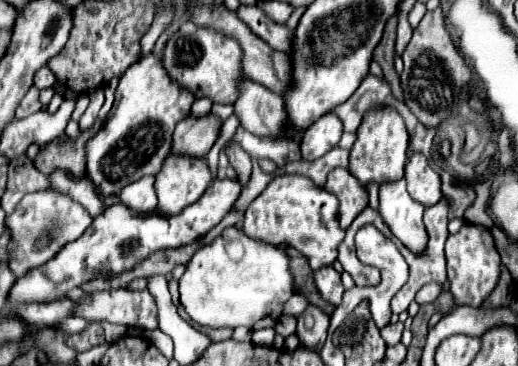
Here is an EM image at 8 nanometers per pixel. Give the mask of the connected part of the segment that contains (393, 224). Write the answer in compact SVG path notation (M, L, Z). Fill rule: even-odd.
M404 179L398 183L384 183L380 187L380 215L392 235L398 237L414 255L422 255L428 243L422 211L424 207L410 199Z

